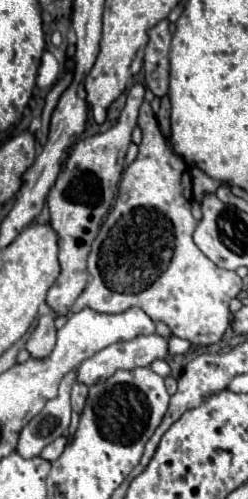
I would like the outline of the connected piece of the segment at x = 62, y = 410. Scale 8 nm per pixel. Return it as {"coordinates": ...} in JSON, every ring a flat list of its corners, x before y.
{"coordinates":[[77,369,69,371,61,385,59,385,59,395,51,399,43,411,33,417,19,435,17,443,17,453,25,459,37,457,43,447,53,443,59,435,65,435,71,423,71,403,69,403,69,393,73,383,77,381]]}

